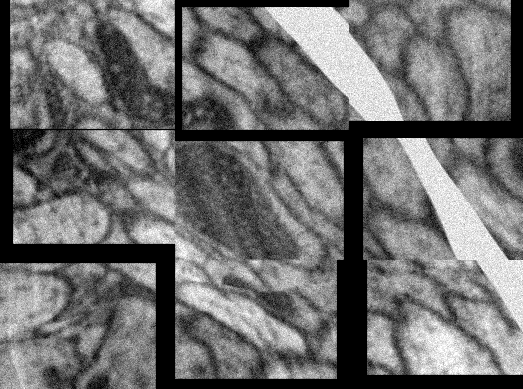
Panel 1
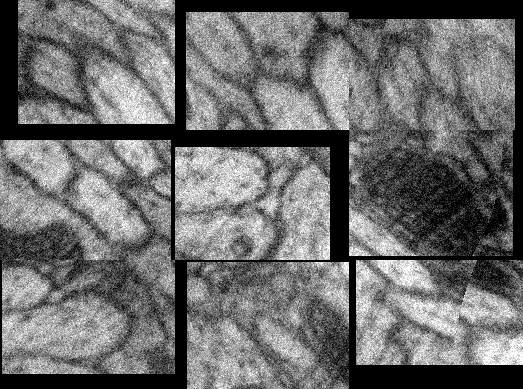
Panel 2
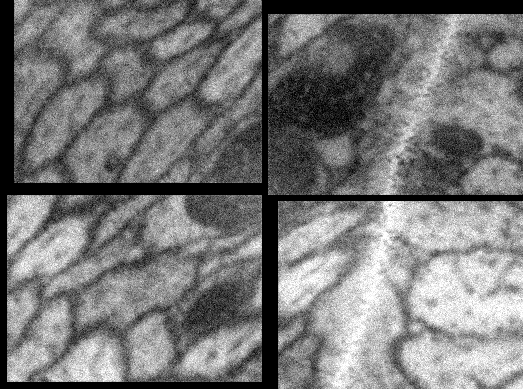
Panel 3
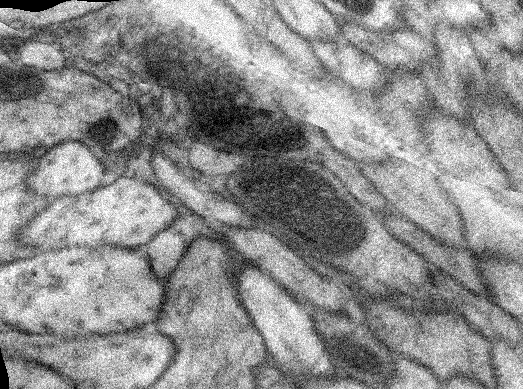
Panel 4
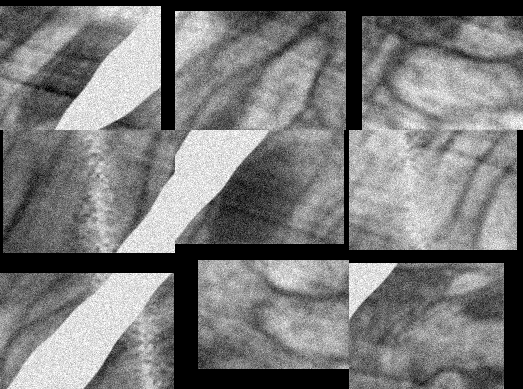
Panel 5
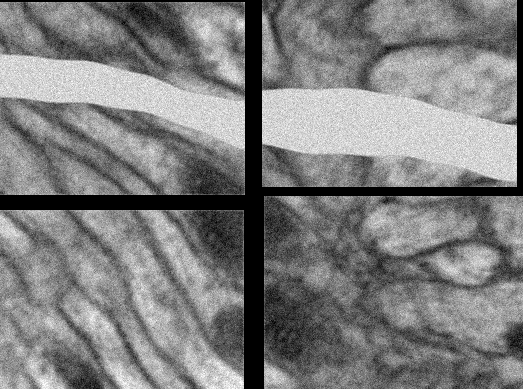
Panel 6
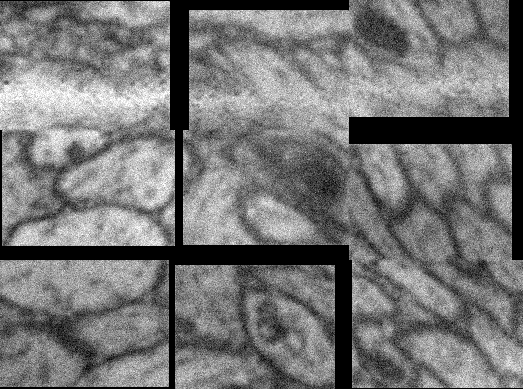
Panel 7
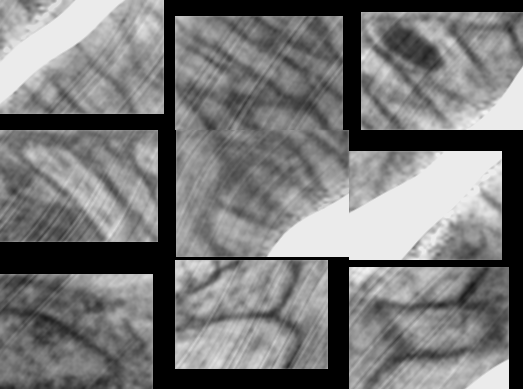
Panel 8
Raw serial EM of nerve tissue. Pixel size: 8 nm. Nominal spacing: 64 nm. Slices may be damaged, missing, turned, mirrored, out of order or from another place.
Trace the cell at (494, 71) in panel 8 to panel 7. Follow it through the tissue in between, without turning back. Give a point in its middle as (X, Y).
(452, 17)

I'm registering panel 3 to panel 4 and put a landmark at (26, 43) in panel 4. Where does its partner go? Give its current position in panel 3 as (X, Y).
(517, 42)

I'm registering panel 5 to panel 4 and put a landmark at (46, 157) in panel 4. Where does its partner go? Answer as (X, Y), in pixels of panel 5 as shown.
(478, 381)

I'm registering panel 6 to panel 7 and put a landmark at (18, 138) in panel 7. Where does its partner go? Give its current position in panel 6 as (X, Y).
(508, 267)

